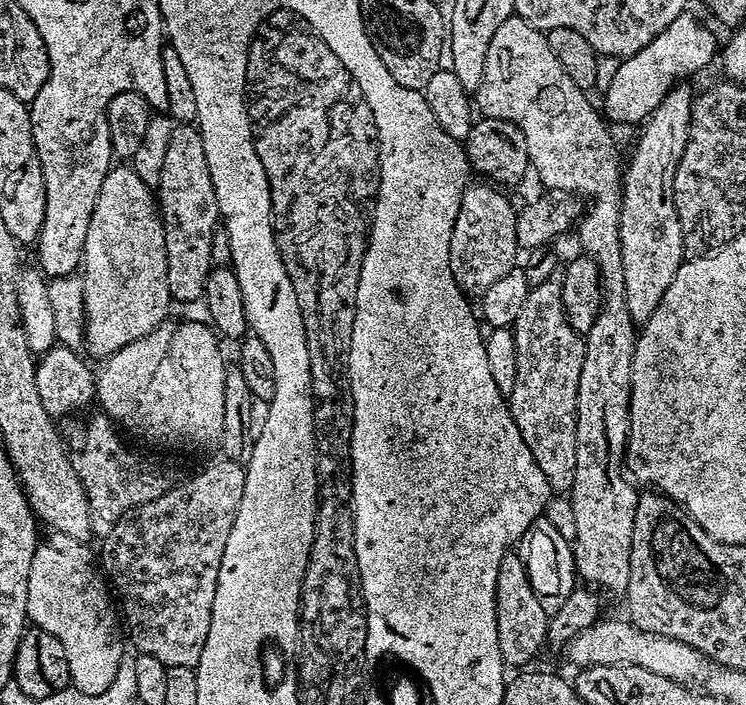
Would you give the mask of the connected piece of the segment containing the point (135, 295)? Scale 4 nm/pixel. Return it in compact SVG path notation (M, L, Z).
M113 166L108 169L106 174L106 182L102 182L102 190L98 190L98 202L94 202L94 214L90 214L90 230L86 230L86 242L84 246L84 258L82 261L82 279L84 282L84 338L83 343L86 348L89 348L94 355L100 356L99 358L107 358L113 356L118 350L122 350L122 346L130 346L130 342L134 342L138 338L142 338L146 333L152 332L160 324L165 323L169 319L167 312L167 304L173 300L170 290L168 289L168 283L166 282L166 234L164 233L164 227L162 226L162 218L160 217L160 210L158 207L157 197L154 195L153 189L146 186L146 182L142 182L142 178L138 178L138 174L134 174L134 170L131 166Z

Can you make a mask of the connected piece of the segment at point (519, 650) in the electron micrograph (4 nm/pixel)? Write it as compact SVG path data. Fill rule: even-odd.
M509 550L498 566L496 583L496 617L498 618L498 650L502 650L505 665L512 670L520 670L540 651L545 651L548 641L548 618L550 613L542 610L538 594L530 586L526 566L515 551Z

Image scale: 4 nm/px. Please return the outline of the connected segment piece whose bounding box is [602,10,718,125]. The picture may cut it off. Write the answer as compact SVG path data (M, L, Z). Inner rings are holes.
M685 10L681 16L674 18L674 22L670 22L670 26L666 30L662 30L650 43L642 46L642 50L638 50L632 56L623 57L617 63L614 70L614 76L610 78L608 87L603 89L604 108L602 104L602 112L609 121L617 120L620 124L636 124L647 120L648 115L655 110L658 102L662 100L665 94L680 81L684 76L692 76L695 72L700 72L708 63L713 63L714 57L718 52L718 40L712 37L712 32L708 28L703 28L694 17L691 11Z

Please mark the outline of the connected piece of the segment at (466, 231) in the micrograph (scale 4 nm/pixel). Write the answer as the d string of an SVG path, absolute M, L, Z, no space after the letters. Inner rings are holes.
M484 182L479 183L473 183L462 194L458 206L458 218L454 218L454 234L450 234L450 270L452 277L454 282L458 282L458 286L472 298L481 296L494 282L498 282L498 278L502 278L502 274L506 274L518 264L518 249L515 242L517 209L512 207L512 201L507 195L504 197L500 193L503 191L499 187L489 186Z

